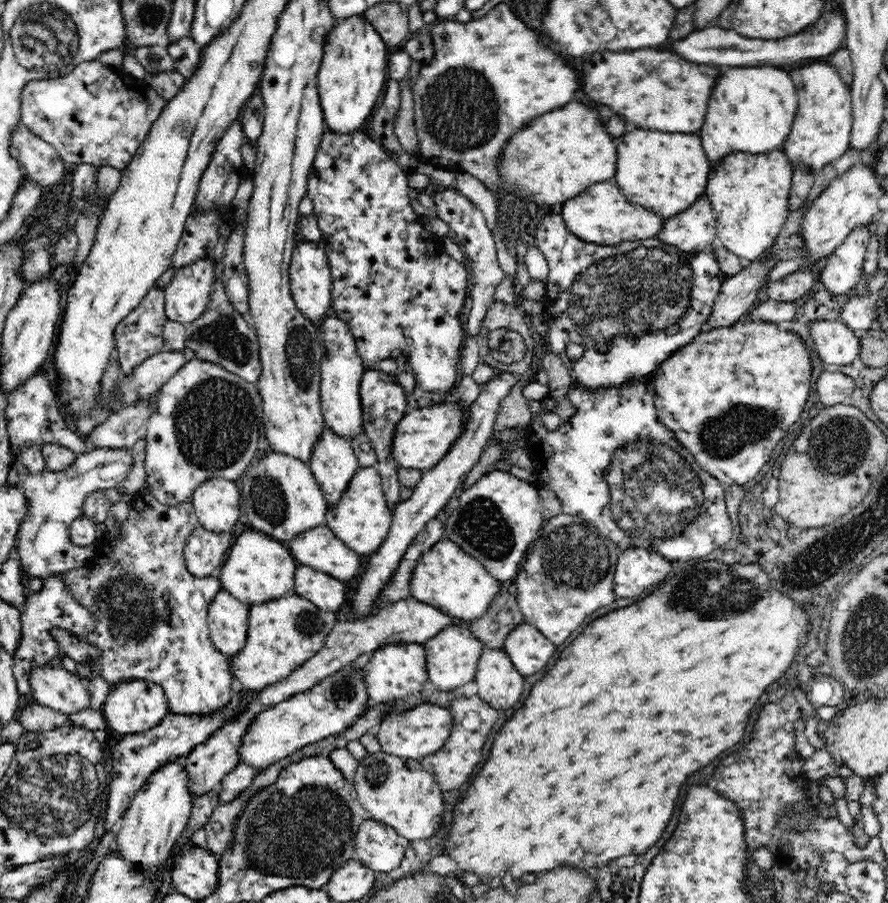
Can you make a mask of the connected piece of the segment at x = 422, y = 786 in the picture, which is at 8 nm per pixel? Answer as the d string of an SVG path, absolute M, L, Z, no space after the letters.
M383 750L367 753L356 762L354 790L358 802L367 810L372 819L385 824L409 841L432 838L444 814L444 796L432 774L425 772L418 760L400 758Z

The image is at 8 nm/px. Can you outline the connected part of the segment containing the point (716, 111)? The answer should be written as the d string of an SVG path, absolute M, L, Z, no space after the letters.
M776 66L730 68L718 78L708 104L702 146L706 148L708 160L718 164L730 152L756 155L782 149L798 110L798 95L791 76Z

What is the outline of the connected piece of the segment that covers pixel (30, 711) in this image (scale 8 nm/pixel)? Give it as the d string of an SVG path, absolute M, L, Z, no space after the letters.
M23 702L16 718L22 723L23 729L28 732L46 732L60 728L67 721L67 715L38 703Z

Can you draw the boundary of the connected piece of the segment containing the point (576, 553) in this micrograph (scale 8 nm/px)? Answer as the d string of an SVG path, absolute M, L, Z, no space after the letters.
M562 512L550 519L548 524L544 522L538 538L534 540L518 568L518 576L513 579L513 584L516 585L516 602L524 615L524 621L534 625L556 647L564 644L586 616L616 600L612 580L620 553L616 544L597 531L583 516Z

